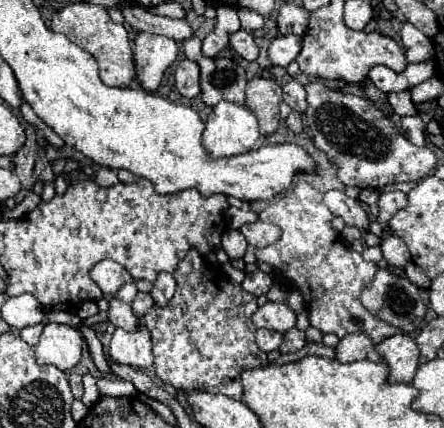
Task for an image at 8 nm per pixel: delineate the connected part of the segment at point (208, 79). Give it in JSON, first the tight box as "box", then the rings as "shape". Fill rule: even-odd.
{"box":[183,34,245,106],"shape":[[[195,34],[183,40],[183,52],[201,66],[201,98],[207,106],[215,106],[219,100],[245,102],[245,70],[239,64],[227,58],[205,58],[201,54],[201,40]]]}

